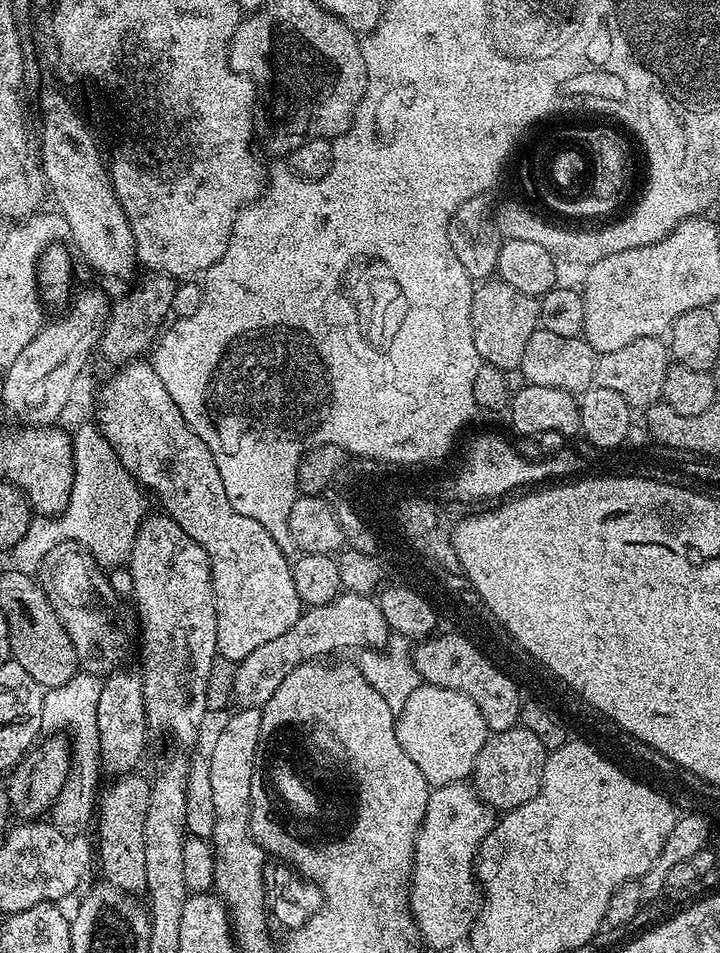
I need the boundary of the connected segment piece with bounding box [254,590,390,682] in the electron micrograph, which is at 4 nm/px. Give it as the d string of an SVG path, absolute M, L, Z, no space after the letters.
M341 591L340 595L329 604L317 608L309 607L301 611L298 622L286 630L274 642L266 642L266 646L258 646L254 650L256 656L288 656L288 664L280 664L280 681L298 666L319 661L327 652L340 652L343 648L355 650L380 650L389 643L390 629L382 614L379 604L372 596L363 596L357 592Z

